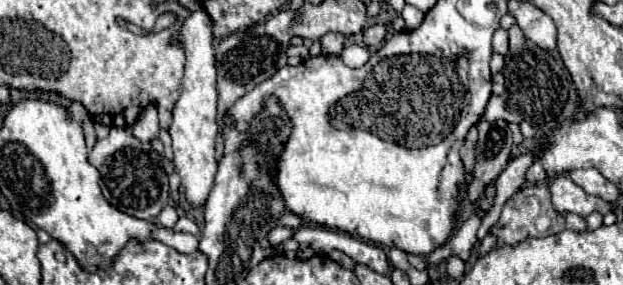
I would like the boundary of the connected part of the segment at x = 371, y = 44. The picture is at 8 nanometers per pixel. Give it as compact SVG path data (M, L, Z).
M376 22L376 24L372 24L372 26L368 26L368 28L364 30L364 34L362 34L362 42L364 42L364 46L368 46L368 48L374 50L374 48L380 48L380 46L382 46L384 36L386 36L386 28L384 28L384 24Z

